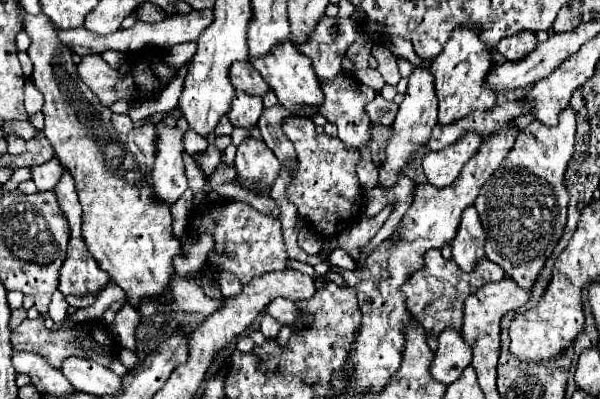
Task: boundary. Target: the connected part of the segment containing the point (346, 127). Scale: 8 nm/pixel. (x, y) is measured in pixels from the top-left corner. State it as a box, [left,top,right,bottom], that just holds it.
[316,72,376,150]

